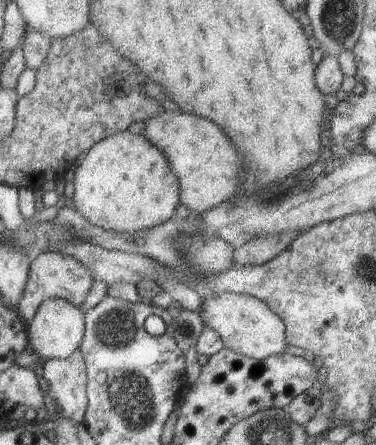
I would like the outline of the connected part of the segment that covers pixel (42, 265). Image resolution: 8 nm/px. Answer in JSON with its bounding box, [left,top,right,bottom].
[16,251,95,324]

